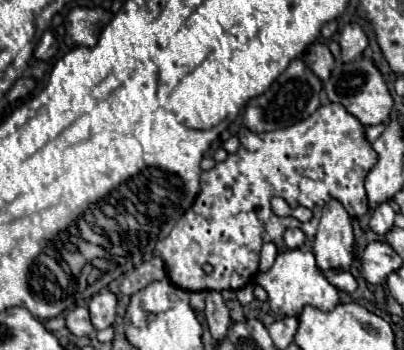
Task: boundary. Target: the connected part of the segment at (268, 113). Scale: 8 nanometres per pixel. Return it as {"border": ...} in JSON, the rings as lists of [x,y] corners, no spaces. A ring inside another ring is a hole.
{"border":[[[295,59],[263,95],[259,95],[247,103],[245,115],[243,115],[243,125],[253,133],[289,127],[293,123],[307,119],[319,105],[321,105],[321,81],[305,67],[305,63],[301,59]]]}

